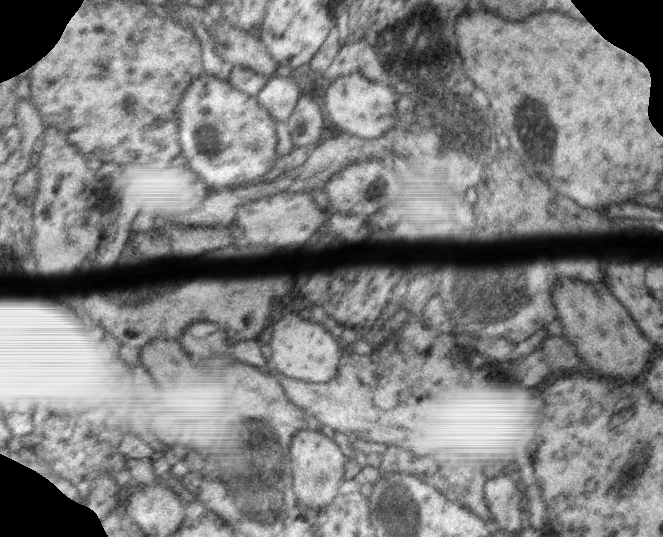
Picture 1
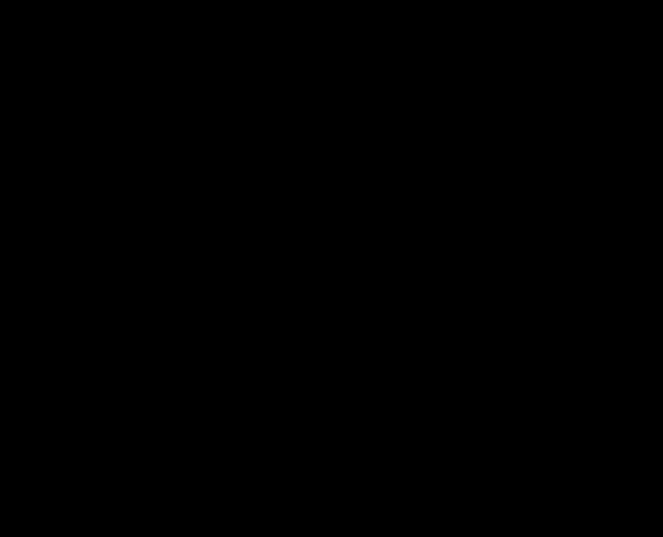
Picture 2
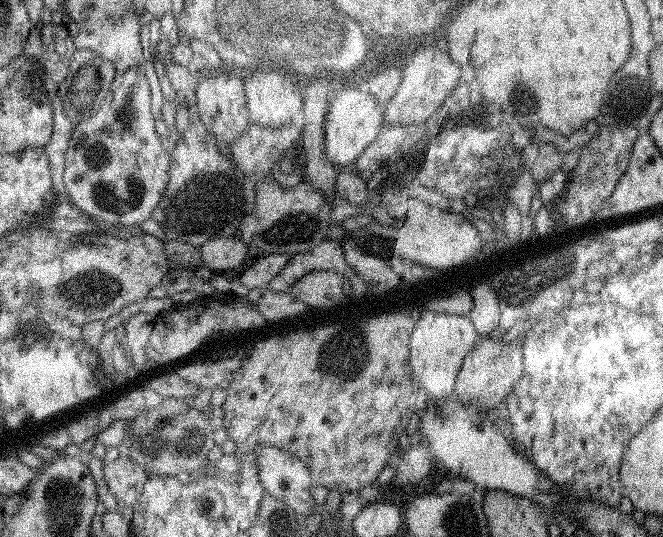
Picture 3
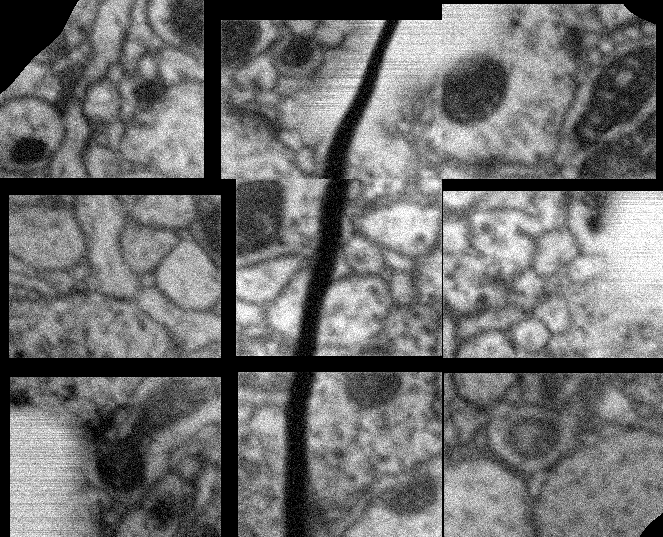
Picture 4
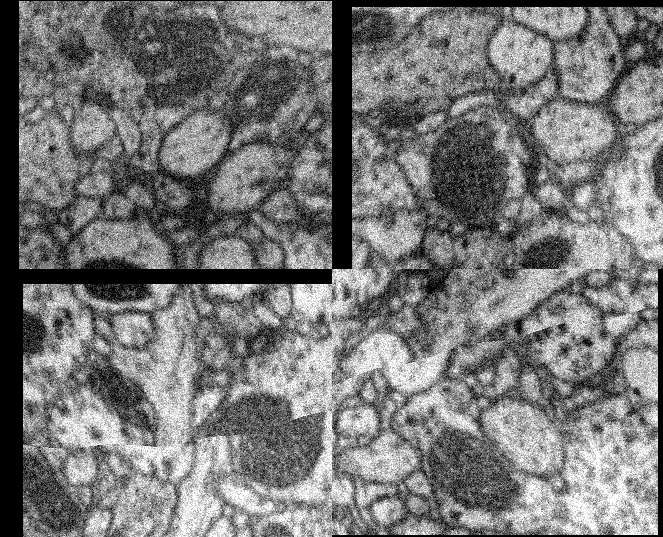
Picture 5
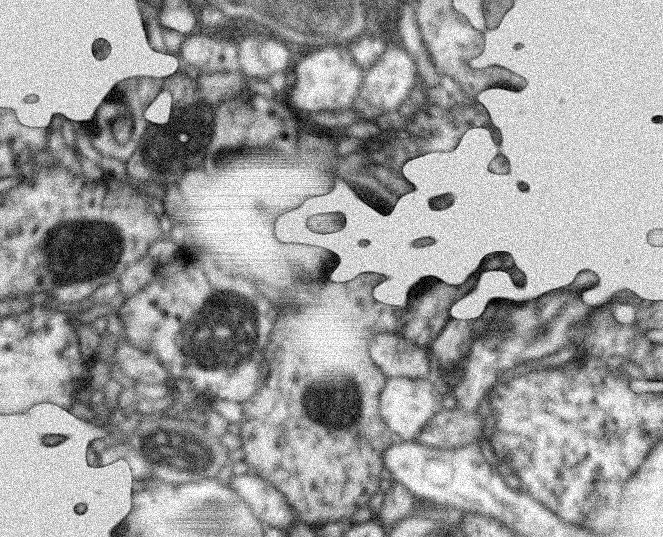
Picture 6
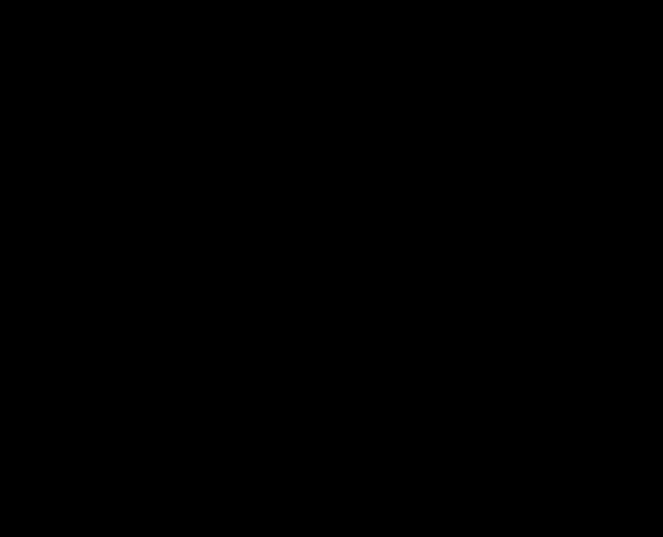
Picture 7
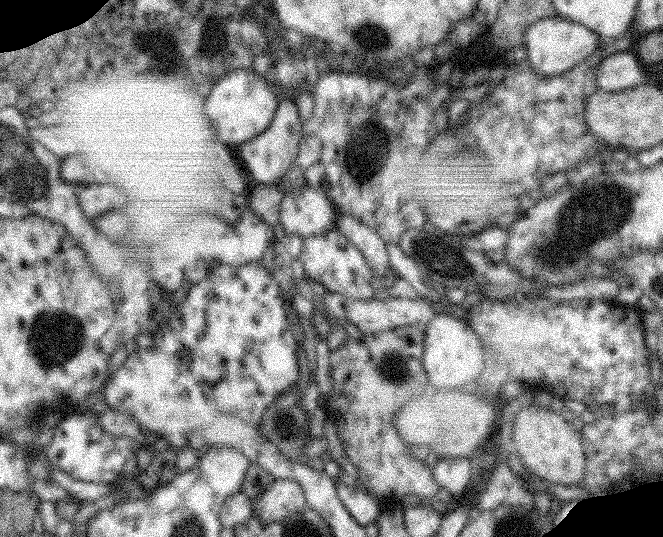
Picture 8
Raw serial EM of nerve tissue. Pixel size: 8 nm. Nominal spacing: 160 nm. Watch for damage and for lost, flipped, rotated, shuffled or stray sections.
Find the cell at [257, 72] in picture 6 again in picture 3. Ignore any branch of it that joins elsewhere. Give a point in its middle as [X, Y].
[268, 99]

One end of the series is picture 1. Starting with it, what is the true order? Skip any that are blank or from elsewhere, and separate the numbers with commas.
1, 5, 8, 4, 6, 3

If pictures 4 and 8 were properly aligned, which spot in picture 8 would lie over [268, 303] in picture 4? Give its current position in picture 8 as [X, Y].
[414, 293]

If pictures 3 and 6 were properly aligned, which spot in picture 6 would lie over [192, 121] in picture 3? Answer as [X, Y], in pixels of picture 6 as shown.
[191, 56]

